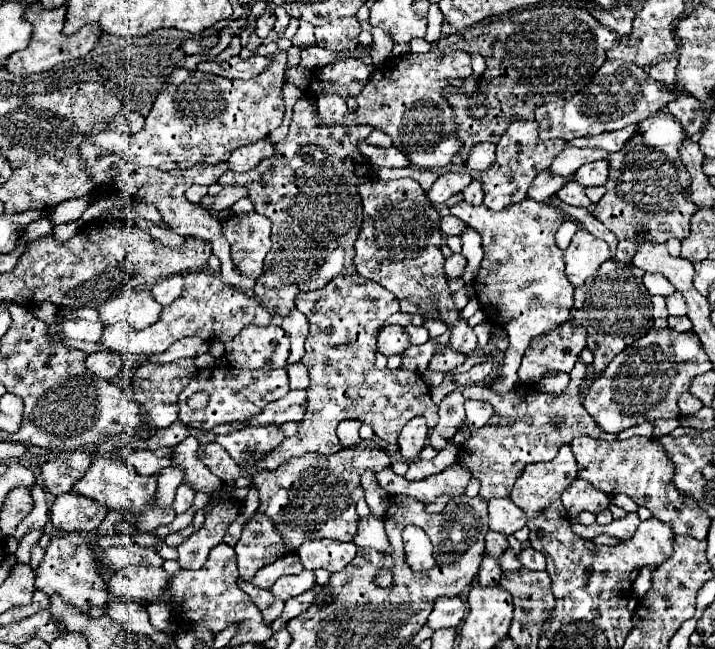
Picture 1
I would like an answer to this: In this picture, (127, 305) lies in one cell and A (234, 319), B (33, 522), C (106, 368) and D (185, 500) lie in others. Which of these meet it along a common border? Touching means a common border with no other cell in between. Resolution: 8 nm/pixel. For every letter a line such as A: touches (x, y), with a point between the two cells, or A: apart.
A: touches (137, 328)
B: apart
C: apart
D: apart

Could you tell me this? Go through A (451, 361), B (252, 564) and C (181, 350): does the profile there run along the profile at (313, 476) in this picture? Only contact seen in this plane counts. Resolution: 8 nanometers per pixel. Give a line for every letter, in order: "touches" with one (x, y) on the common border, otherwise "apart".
A: apart
B: touches (276, 527)
C: apart

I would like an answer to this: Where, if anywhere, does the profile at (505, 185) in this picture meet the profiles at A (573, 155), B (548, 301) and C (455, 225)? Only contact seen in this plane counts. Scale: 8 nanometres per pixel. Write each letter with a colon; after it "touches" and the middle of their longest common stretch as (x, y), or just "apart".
A: touches (556, 156)
B: touches (505, 207)
C: apart

